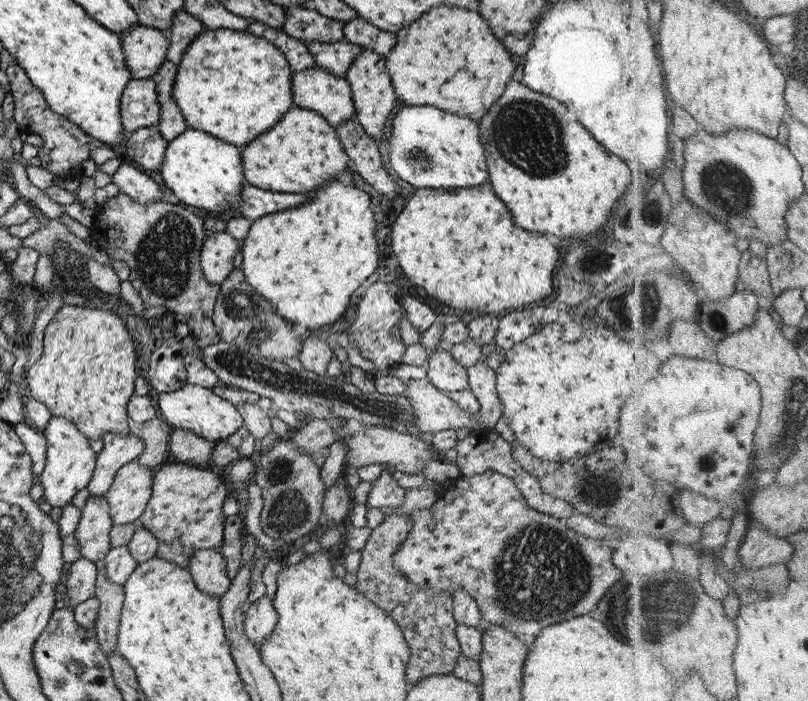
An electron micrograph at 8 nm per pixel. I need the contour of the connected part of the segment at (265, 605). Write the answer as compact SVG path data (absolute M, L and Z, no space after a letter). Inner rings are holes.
M267 595L244 607L243 632L255 648L274 629L278 614ZM256 643L256 645L254 644Z

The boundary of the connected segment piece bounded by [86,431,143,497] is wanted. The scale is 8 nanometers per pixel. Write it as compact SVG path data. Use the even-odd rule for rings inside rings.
M107 431L99 440L103 448L96 454L94 469L86 486L89 497L103 495L119 468L143 451L143 442L130 431L127 436Z

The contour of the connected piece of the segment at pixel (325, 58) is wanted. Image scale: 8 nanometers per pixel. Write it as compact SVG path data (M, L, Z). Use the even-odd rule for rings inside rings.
M345 39L337 42L304 42L309 54L313 57L314 64L332 75L343 77L351 61L363 48L347 42Z

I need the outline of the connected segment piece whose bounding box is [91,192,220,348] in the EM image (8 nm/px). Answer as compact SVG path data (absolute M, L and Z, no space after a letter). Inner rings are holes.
M119 192L117 196L108 197L95 210L93 224L93 244L103 250L109 259L122 260L128 266L128 280L141 298L144 309L164 306L166 313L175 314L177 322L186 324L191 330L190 338L195 338L191 344L197 344L197 348L220 340L212 321L213 305L220 285L207 282L200 267L200 249L207 233L202 218L165 200L139 204Z

